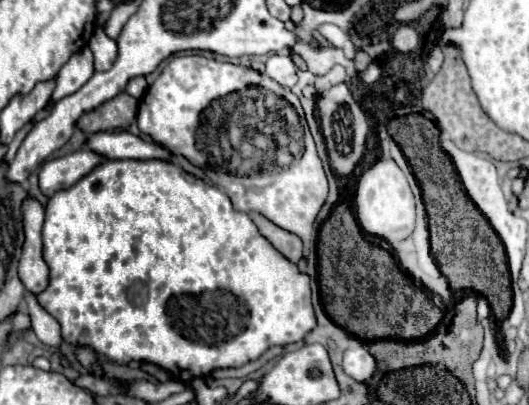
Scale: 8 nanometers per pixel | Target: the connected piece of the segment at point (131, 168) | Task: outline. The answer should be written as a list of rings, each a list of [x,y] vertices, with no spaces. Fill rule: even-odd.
[[[106,160],[84,176],[78,184],[66,190],[58,190],[46,204],[44,218],[44,262],[50,268],[50,284],[38,296],[40,306],[52,314],[62,326],[62,338],[70,344],[86,344],[106,358],[128,364],[130,360],[144,360],[162,366],[172,380],[190,384],[194,378],[204,378],[218,368],[238,368],[252,360],[258,360],[272,346],[286,346],[304,340],[308,332],[316,328],[316,314],[310,296],[310,276],[300,272],[294,262],[288,262],[254,226],[246,212],[234,210],[228,194],[218,186],[206,184],[184,172],[180,166],[162,160]]]

